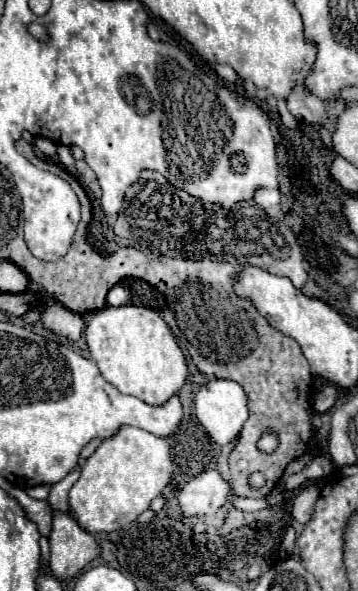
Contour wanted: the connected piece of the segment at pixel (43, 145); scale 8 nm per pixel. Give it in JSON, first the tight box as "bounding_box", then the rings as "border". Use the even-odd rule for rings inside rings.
{"bounding_box":[35,137,57,157],"border":[[[37,137],[37,139],[35,139],[35,147],[37,147],[43,155],[47,155],[47,157],[51,157],[51,155],[55,155],[55,153],[57,153],[57,145],[55,145],[51,139]]]}

